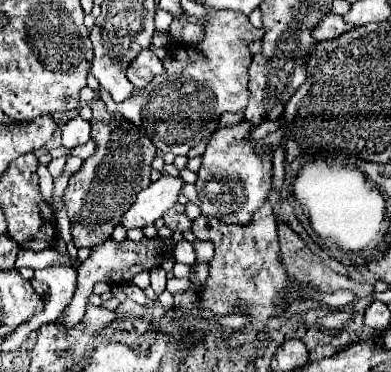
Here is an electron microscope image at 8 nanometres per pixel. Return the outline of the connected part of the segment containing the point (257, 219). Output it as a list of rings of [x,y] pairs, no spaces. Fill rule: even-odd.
[[[266,201],[266,205],[262,205],[254,213],[252,223],[246,227],[226,225],[210,215],[200,215],[192,223],[192,231],[194,231],[196,239],[202,239],[202,241],[210,239],[216,245],[214,259],[210,261],[210,277],[206,281],[206,287],[198,293],[200,305],[214,311],[216,317],[224,317],[224,315],[236,313],[238,303],[244,301],[248,305],[246,315],[250,317],[250,325],[246,325],[242,333],[236,333],[228,341],[228,345],[240,347],[248,341],[254,341],[256,333],[266,327],[270,317],[284,317],[286,309],[282,309],[282,311],[274,309],[274,299],[278,295],[284,295],[284,291],[290,289],[290,285],[292,285],[292,277],[288,277],[288,273],[280,261],[276,219],[274,219],[270,201]]]

